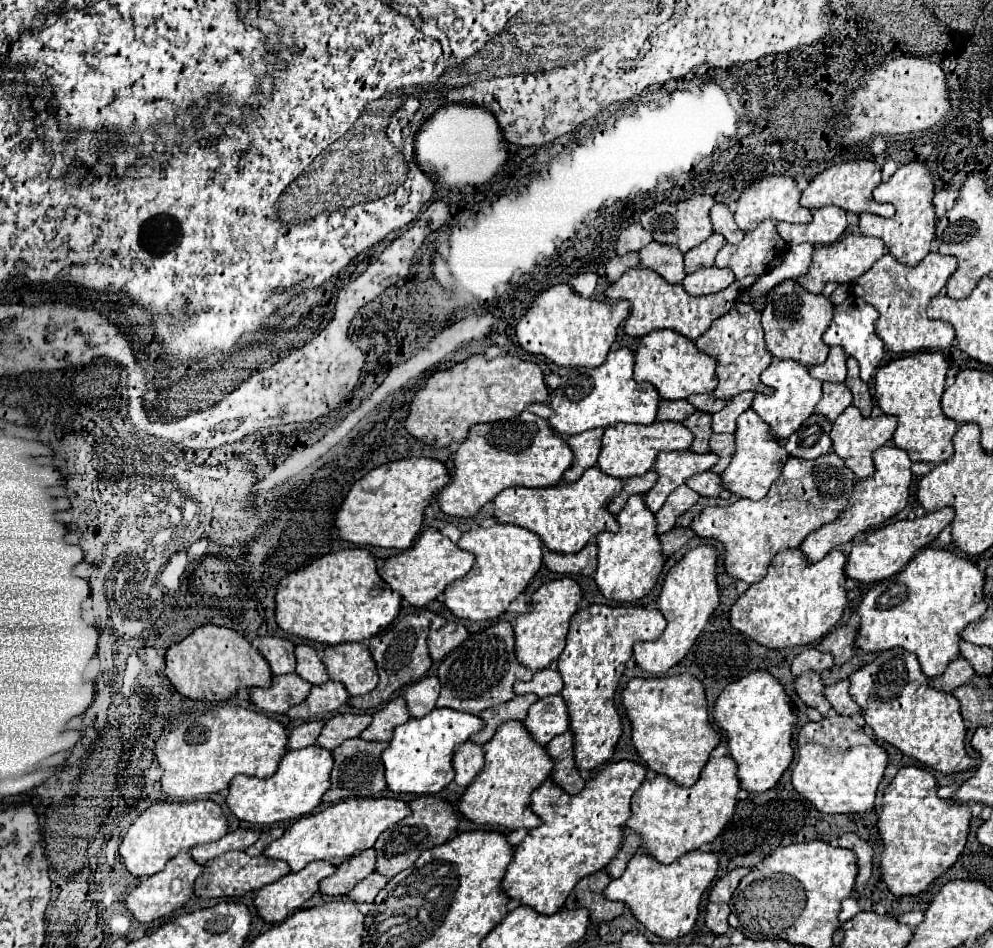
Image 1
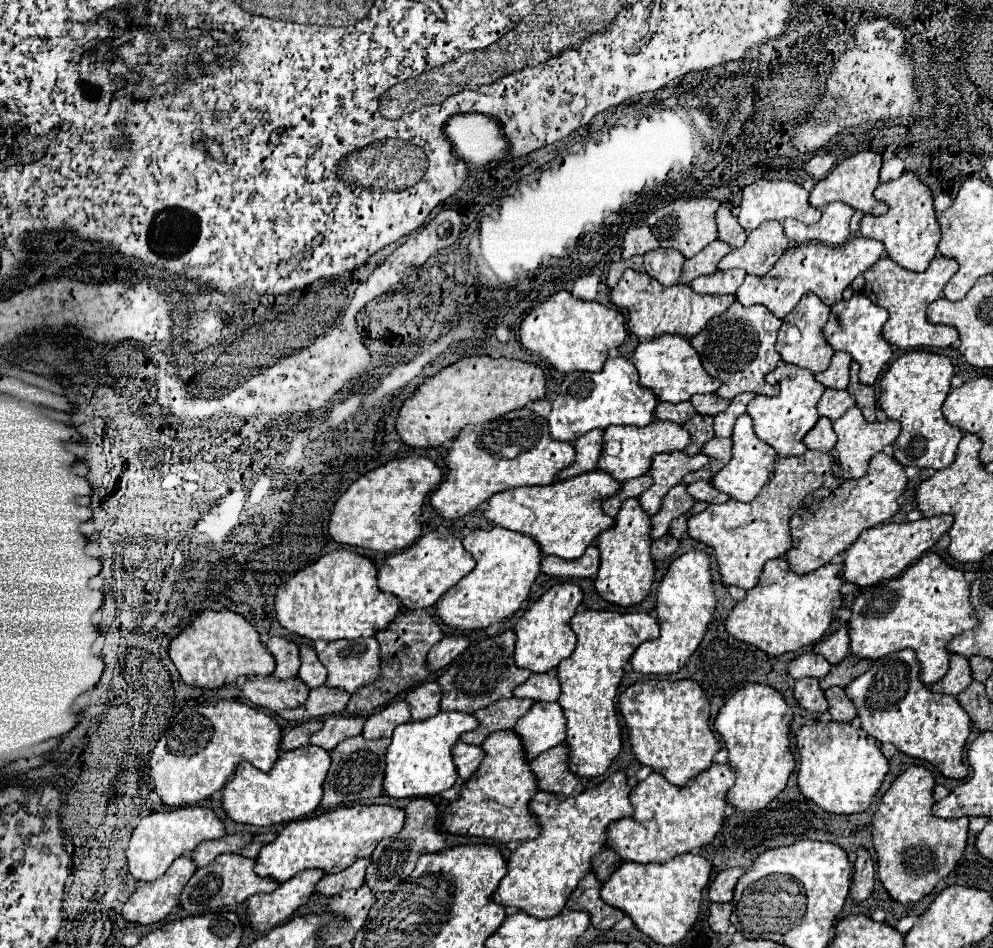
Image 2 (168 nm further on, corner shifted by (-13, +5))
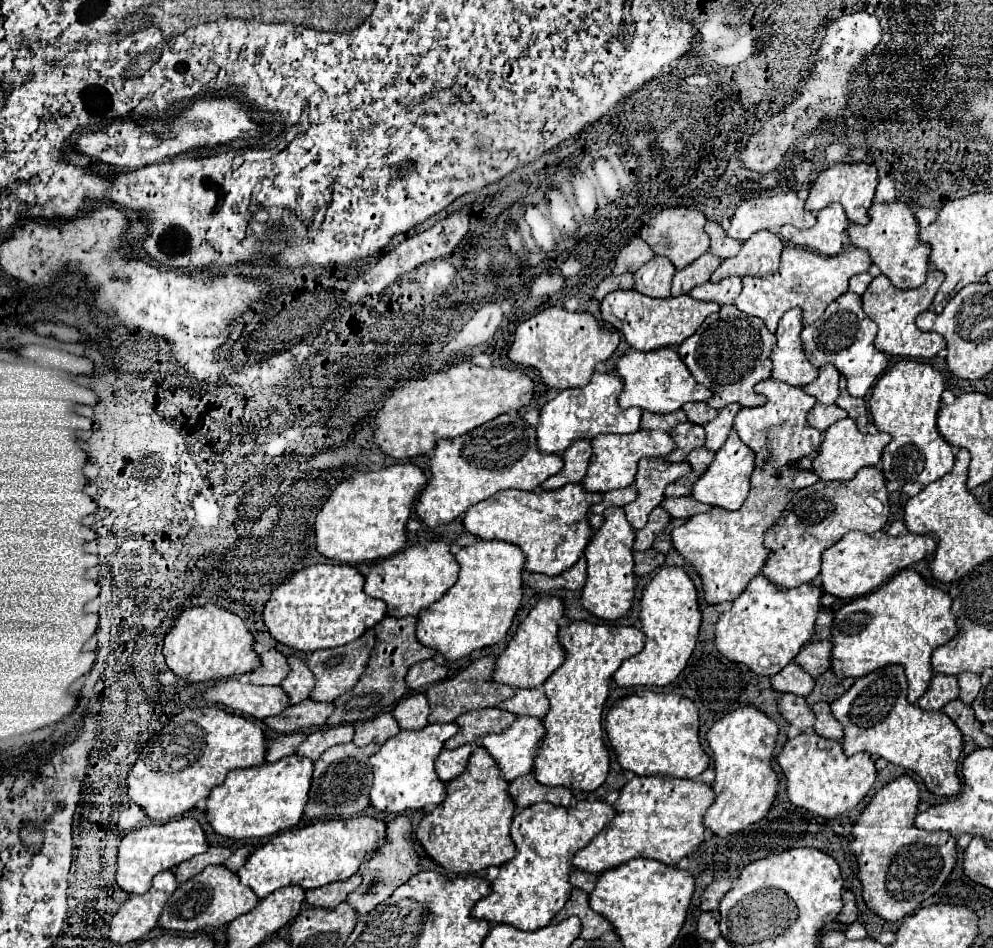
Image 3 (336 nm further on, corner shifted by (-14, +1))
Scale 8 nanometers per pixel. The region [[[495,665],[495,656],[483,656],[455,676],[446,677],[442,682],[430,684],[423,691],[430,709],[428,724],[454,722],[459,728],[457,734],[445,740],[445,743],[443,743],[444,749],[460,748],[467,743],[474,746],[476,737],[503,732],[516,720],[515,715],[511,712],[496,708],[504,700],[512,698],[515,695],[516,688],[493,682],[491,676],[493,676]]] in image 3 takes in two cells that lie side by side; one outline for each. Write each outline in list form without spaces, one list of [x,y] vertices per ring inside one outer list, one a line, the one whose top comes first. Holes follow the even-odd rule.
[[[483,656],[471,663],[466,669],[461,670],[453,677],[446,677],[442,682],[430,684],[425,689],[424,694],[429,704],[428,724],[445,724],[455,722],[455,719],[465,712],[475,709],[486,709],[497,707],[501,702],[512,698],[515,695],[516,688],[504,684],[493,682],[493,669],[495,669],[496,657]]]
[[[496,707],[465,712],[455,719],[454,724],[457,724],[459,731],[445,740],[444,749],[460,748],[467,743],[474,746],[476,737],[503,732],[515,720],[514,714]]]

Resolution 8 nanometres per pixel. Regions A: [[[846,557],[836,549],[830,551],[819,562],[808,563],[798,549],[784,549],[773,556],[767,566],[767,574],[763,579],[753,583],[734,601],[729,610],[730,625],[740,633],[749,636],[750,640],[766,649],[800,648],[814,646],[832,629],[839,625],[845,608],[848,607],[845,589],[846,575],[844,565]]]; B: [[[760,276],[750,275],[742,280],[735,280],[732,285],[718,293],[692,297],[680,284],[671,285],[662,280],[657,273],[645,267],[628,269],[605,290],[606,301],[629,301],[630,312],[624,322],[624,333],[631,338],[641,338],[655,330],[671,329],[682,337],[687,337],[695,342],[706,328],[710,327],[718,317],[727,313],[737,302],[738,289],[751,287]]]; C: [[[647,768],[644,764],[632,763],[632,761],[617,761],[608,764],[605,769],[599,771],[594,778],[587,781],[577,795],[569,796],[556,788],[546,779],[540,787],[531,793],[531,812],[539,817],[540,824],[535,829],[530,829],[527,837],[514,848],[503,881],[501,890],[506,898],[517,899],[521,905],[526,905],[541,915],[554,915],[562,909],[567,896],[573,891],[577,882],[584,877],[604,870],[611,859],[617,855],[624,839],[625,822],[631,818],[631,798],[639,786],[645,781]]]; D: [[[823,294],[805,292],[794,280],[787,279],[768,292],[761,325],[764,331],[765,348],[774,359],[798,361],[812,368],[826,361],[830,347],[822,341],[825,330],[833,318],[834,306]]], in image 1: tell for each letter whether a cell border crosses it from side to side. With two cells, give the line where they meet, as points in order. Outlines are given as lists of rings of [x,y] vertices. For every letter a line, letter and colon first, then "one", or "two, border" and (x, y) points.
A: one
B: one
C: one
D: one

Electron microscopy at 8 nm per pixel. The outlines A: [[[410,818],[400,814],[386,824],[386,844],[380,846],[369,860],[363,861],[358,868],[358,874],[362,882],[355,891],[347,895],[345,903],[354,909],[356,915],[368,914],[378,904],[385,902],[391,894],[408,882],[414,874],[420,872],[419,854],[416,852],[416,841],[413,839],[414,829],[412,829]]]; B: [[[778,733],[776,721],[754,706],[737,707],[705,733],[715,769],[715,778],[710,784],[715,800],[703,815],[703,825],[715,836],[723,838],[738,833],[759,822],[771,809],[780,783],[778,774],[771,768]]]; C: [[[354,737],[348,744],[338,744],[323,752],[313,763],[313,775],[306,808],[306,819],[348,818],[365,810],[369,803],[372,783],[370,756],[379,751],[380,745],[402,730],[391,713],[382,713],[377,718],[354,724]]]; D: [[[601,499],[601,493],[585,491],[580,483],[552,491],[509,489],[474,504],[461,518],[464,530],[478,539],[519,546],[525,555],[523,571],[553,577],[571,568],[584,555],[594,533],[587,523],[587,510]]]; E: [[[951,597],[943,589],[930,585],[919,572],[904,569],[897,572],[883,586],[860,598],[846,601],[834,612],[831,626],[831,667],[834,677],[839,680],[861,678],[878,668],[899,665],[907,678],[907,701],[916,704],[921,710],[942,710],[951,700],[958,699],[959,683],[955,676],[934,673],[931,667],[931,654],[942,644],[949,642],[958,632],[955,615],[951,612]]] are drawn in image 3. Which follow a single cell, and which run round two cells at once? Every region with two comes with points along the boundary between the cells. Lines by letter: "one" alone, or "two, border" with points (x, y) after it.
A: one
B: one
C: two, border (352, 743), (360, 746), (371, 742), (380, 744)
D: one
E: two, border (934, 673), (928, 686), (916, 701), (916, 705)

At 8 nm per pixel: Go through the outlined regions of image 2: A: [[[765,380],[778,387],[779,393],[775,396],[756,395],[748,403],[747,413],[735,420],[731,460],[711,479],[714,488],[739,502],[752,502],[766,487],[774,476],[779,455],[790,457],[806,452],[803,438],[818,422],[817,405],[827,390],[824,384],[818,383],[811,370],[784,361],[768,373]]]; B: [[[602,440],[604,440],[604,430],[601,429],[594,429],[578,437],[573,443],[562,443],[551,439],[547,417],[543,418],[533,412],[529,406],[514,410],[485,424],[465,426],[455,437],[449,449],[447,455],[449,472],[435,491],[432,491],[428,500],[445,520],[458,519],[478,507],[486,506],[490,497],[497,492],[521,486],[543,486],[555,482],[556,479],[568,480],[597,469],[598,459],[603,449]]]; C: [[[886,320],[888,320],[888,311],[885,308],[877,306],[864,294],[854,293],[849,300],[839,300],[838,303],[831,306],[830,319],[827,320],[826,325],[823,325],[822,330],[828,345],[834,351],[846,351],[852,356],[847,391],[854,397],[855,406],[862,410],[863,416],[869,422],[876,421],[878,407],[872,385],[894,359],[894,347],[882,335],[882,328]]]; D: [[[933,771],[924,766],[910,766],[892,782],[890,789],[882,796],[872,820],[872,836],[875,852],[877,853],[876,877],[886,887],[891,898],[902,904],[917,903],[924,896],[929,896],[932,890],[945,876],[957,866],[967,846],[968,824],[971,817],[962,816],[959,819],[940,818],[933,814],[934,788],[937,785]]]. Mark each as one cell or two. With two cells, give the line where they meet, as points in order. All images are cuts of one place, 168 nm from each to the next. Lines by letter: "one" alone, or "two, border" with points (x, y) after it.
A: two, border (747, 412), (752, 421), (753, 431), (772, 447), (778, 455)
B: two, border (573, 443), (575, 459), (557, 474), (557, 478)
C: two, border (853, 361), (858, 364), (858, 377), (864, 383), (871, 386)
D: one

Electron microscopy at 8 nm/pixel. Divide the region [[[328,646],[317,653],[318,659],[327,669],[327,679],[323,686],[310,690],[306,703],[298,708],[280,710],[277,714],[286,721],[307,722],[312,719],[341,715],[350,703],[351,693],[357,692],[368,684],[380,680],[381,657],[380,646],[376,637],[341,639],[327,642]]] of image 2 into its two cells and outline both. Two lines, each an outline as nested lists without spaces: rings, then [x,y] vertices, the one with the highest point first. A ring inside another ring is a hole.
[[[376,637],[341,639],[327,643],[328,646],[317,653],[318,659],[327,669],[327,679],[325,682],[327,686],[353,693],[363,688],[363,686],[380,680],[382,666],[380,646]]]
[[[327,684],[310,690],[306,703],[298,708],[280,710],[277,714],[286,721],[307,722],[312,719],[341,715],[350,703],[350,692],[331,688]]]

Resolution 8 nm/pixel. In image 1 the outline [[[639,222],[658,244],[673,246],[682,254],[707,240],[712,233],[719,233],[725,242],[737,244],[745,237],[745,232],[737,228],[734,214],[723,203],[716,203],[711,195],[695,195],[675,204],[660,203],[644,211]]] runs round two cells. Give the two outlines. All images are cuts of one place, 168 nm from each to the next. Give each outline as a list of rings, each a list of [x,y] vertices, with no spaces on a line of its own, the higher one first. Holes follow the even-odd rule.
[[[706,194],[695,195],[675,204],[660,203],[644,211],[639,217],[639,222],[641,222],[643,229],[653,236],[653,241],[658,244],[673,246],[680,253],[686,254],[714,233],[710,218],[713,205],[715,205],[715,199]]]
[[[716,203],[711,208],[710,218],[714,233],[719,233],[725,242],[737,244],[745,237],[745,232],[737,228],[734,214],[723,203]]]

